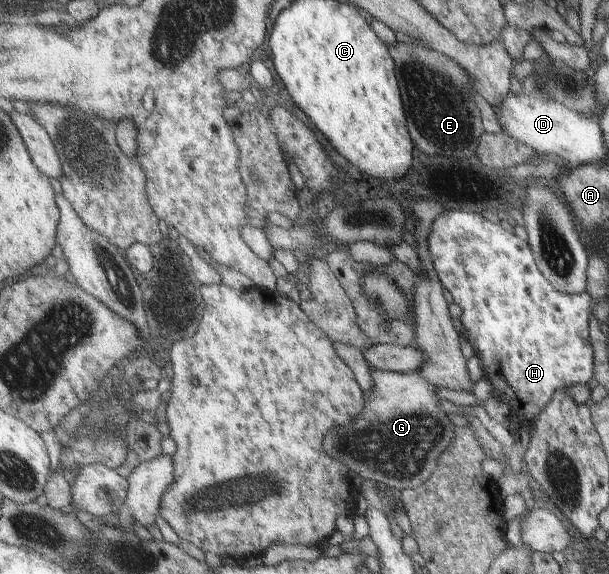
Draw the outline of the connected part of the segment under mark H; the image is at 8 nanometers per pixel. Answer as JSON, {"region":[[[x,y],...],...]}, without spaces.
{"region":[[[444,211],[434,219],[429,237],[427,238],[427,247],[429,248],[430,258],[441,282],[441,286],[446,288],[452,297],[456,306],[460,307],[462,313],[459,320],[465,333],[465,338],[469,342],[473,355],[480,360],[481,374],[483,378],[488,380],[493,388],[495,398],[504,402],[509,408],[509,429],[515,437],[516,431],[519,430],[518,425],[522,425],[525,421],[536,419],[538,414],[549,404],[550,397],[556,389],[563,387],[572,389],[576,385],[593,384],[593,352],[588,336],[588,317],[591,313],[592,302],[589,296],[582,290],[578,294],[567,295],[558,292],[545,278],[538,272],[532,253],[530,252],[527,242],[515,236],[513,232],[509,232],[506,228],[502,228],[499,223],[486,220],[478,213],[470,213],[464,211]]]}

